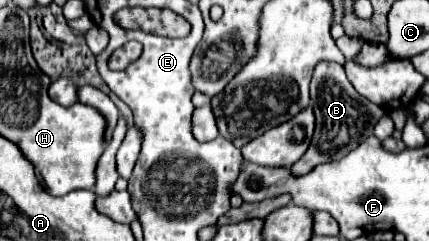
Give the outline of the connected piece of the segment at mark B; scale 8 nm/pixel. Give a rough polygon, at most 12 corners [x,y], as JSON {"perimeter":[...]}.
{"perimeter":[[340,63],[310,83],[316,113],[296,175],[348,155],[390,115],[356,93]]}

